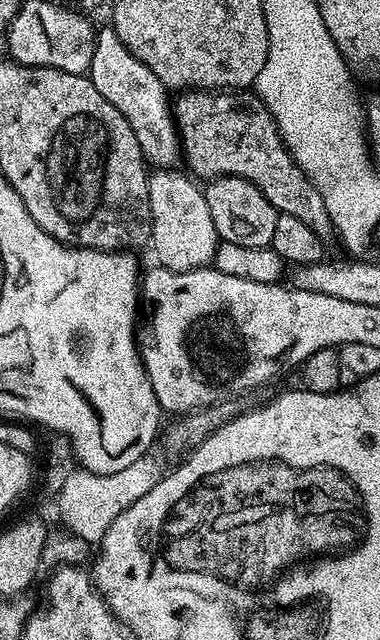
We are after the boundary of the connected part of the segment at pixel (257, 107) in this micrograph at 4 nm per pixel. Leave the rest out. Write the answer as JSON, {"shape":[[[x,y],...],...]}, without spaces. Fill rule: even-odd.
{"shape":[[[184,90],[174,100],[176,130],[180,138],[180,151],[183,163],[188,163],[187,171],[193,177],[215,178],[217,176],[237,176],[246,178],[266,196],[266,202],[274,206],[277,213],[294,214],[301,222],[306,222],[314,234],[328,242],[334,236],[330,216],[326,214],[326,202],[318,194],[318,186],[306,178],[306,174],[294,162],[294,158],[284,149],[280,141],[280,132],[276,129],[272,115],[268,113],[259,96],[248,90]]]}

